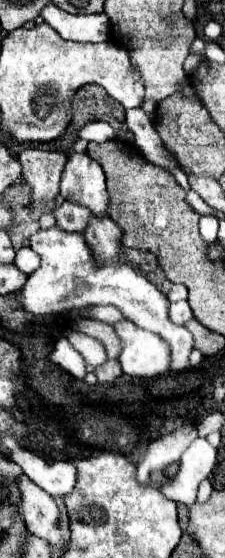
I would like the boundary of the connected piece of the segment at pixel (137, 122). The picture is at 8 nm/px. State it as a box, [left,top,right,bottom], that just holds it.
[126,108,176,170]

